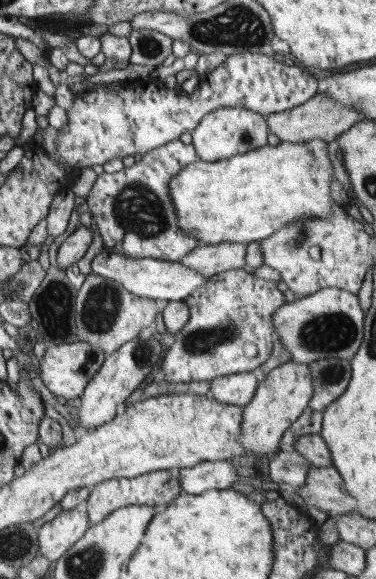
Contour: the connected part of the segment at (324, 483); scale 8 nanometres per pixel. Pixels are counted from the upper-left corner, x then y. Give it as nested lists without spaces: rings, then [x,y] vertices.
[[[312,467],[304,485],[297,488],[300,498],[311,506],[316,506],[329,516],[340,512],[349,516],[356,510],[356,500],[345,492],[344,482],[338,470],[330,467]]]

